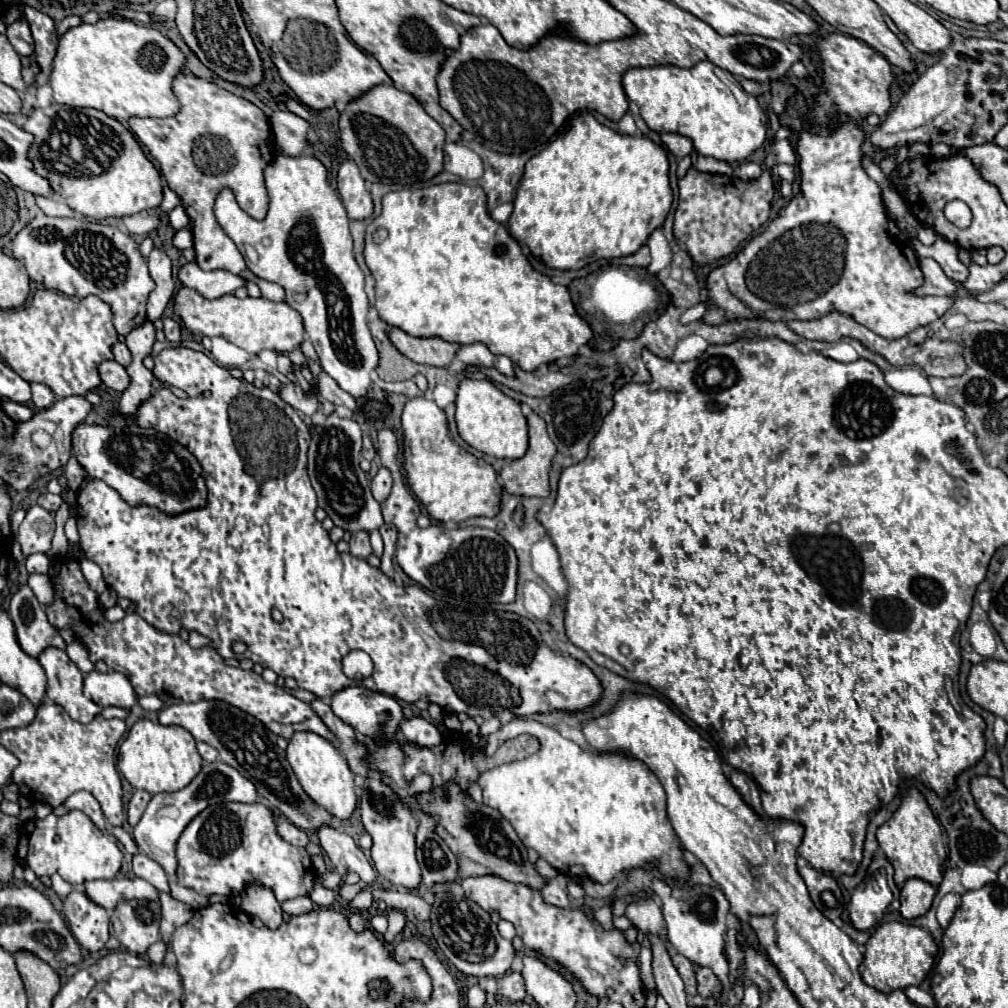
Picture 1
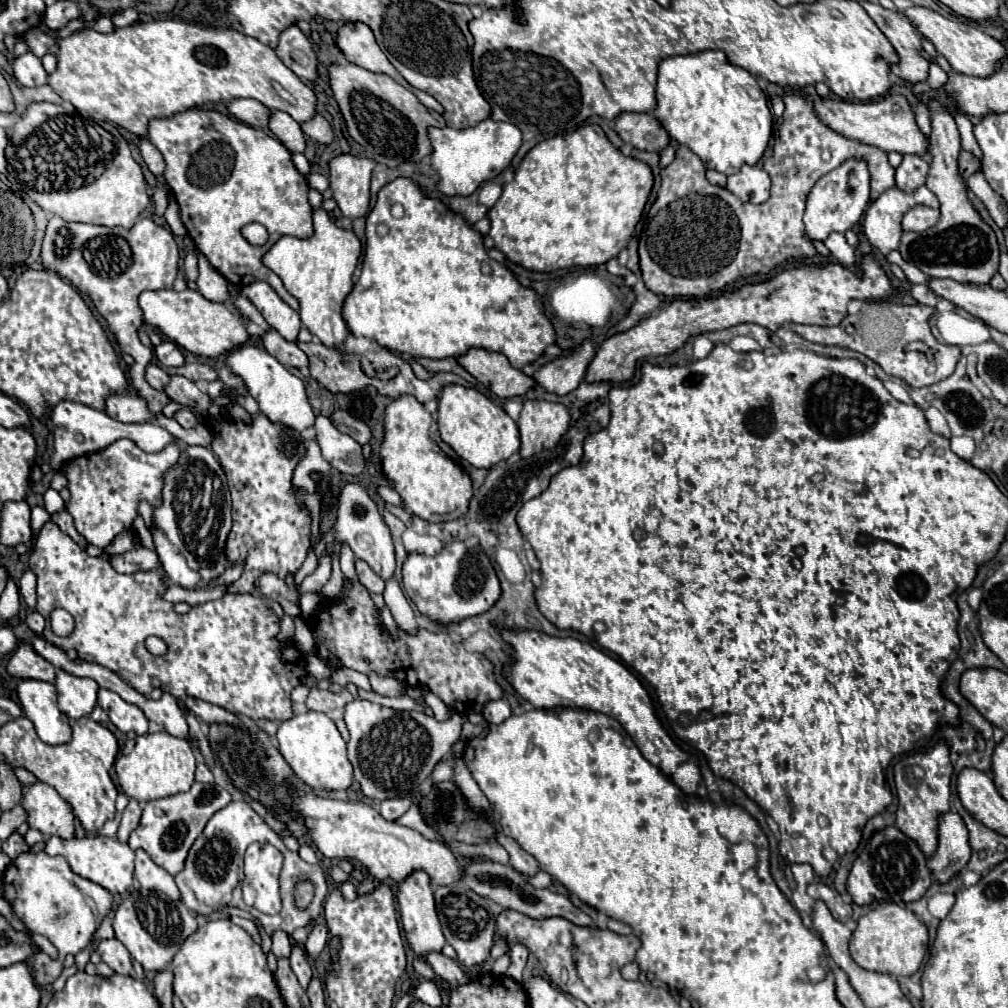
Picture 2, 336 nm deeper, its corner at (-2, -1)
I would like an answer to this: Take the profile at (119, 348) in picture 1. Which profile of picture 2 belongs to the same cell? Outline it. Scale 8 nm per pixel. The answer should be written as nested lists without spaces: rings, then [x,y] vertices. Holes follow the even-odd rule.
[[[149,364],[147,372],[145,372],[145,380],[155,388],[155,390],[163,390],[163,386],[169,382],[169,374],[157,366],[157,364]]]

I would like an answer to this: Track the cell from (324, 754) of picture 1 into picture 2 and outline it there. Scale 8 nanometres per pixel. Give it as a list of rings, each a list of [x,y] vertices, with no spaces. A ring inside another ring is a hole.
[[[323,712],[295,714],[291,720],[279,724],[277,730],[279,752],[295,772],[295,776],[313,790],[345,792],[353,780],[353,768],[347,760],[347,744],[341,738],[335,722]]]

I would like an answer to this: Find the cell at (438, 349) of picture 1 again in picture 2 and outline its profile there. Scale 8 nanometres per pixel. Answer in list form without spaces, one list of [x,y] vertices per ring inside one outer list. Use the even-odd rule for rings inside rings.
[[[471,348],[467,354],[459,356],[457,362],[481,384],[489,386],[499,398],[523,396],[529,388],[533,388],[533,380],[515,370],[503,354]]]

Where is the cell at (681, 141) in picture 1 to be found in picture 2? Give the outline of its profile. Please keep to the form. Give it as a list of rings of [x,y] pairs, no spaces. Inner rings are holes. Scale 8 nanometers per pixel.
[[[621,114],[617,118],[615,126],[617,134],[623,142],[631,142],[639,150],[653,150],[659,152],[663,146],[671,144],[671,138],[667,130],[661,126],[661,122],[649,114]]]

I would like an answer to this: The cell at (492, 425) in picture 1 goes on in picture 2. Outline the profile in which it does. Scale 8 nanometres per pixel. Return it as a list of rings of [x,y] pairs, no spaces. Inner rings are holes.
[[[445,386],[439,396],[439,434],[441,440],[447,442],[457,456],[467,460],[477,468],[493,468],[497,462],[511,458],[519,452],[521,438],[515,420],[487,396],[477,392],[475,388],[465,386]]]

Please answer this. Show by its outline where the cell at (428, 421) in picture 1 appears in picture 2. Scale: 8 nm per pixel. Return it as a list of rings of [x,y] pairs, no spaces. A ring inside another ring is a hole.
[[[403,396],[393,400],[385,410],[385,440],[381,444],[381,460],[387,480],[401,494],[407,512],[417,514],[427,522],[447,522],[467,514],[467,506],[473,498],[473,486],[469,474],[449,456],[445,456],[431,440],[431,424],[431,414],[421,402],[415,402],[415,398]]]

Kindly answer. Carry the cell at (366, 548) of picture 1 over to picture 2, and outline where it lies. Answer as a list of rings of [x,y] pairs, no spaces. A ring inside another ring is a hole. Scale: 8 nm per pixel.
[[[355,560],[355,570],[357,570],[359,582],[361,582],[371,594],[381,594],[381,592],[383,592],[383,588],[385,588],[383,578],[379,578],[379,576],[371,570],[371,566],[369,566],[367,562]]]

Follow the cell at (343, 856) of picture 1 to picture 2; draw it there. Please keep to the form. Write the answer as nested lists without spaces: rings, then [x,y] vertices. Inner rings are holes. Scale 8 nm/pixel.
[[[431,952],[431,954],[427,954],[427,962],[429,962],[429,966],[433,968],[433,972],[435,972],[441,980],[449,982],[453,988],[457,988],[457,986],[469,982],[469,976],[465,976],[465,972],[461,970],[461,966],[459,966],[455,960],[451,960],[451,958],[447,958],[445,954],[441,954],[441,952]]]

